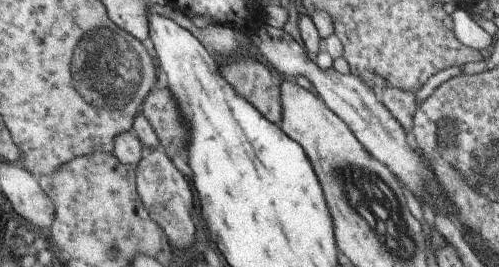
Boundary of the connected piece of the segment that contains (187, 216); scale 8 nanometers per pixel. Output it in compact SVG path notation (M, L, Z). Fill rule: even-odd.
M147 149L144 159L137 165L137 179L140 197L144 205L151 212L152 219L160 224L162 231L172 241L174 247L182 251L190 251L194 245L196 225L192 221L192 208L194 208L194 193L188 183L188 179L182 175L182 171L172 163L170 156L165 151Z

